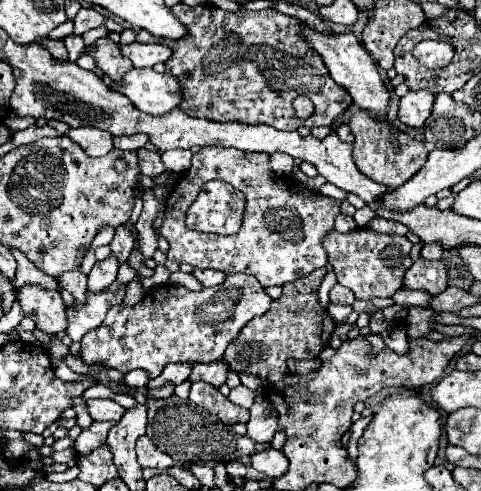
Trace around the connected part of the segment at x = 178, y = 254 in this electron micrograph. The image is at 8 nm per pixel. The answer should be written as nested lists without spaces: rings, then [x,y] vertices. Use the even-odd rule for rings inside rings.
[[[211,146],[211,148],[203,148],[201,152],[193,154],[191,168],[187,172],[179,174],[179,178],[173,186],[173,194],[167,198],[163,224],[157,232],[171,246],[167,252],[167,260],[175,260],[179,264],[185,262],[185,264],[191,264],[197,268],[213,268],[213,270],[221,270],[225,274],[233,274],[233,272],[251,274],[265,288],[267,286],[283,286],[283,284],[297,280],[299,276],[307,276],[309,272],[323,268],[327,264],[327,252],[323,250],[323,238],[333,230],[333,220],[339,214],[339,204],[341,202],[337,202],[333,198],[309,192],[309,190],[301,188],[297,182],[293,182],[289,178],[285,180],[279,174],[275,174],[269,164],[269,154],[265,154],[265,152],[243,152],[237,148]],[[215,178],[223,180],[223,182],[235,186],[237,190],[241,190],[243,194],[247,194],[247,210],[243,214],[243,224],[237,234],[231,234],[231,236],[205,234],[205,232],[189,230],[185,226],[185,212],[187,212],[189,204],[195,200],[201,186],[209,180],[215,180]]]

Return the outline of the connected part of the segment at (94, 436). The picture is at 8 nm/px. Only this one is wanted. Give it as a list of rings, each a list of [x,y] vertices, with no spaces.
[[[93,422],[89,428],[85,428],[77,440],[75,440],[75,452],[81,456],[87,456],[89,452],[93,452],[95,448],[105,444],[105,434],[107,430],[113,426],[115,422]]]

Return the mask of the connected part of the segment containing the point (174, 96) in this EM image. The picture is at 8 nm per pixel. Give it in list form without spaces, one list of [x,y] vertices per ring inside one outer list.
[[[153,68],[131,70],[121,84],[113,84],[115,90],[123,92],[139,110],[161,116],[167,114],[183,102],[181,84],[175,76],[155,72]]]

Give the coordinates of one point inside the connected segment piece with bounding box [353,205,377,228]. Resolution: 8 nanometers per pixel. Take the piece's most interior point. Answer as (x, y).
(363, 216)

